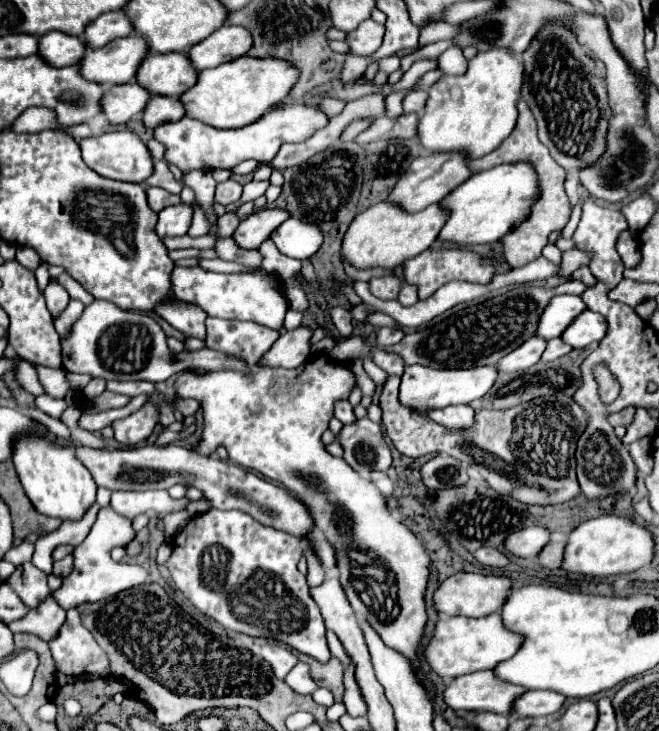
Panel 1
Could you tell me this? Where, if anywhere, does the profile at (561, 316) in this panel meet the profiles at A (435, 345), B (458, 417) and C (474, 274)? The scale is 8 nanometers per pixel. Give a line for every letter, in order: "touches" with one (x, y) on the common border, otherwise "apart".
A: touches (547, 304)
B: apart
C: apart

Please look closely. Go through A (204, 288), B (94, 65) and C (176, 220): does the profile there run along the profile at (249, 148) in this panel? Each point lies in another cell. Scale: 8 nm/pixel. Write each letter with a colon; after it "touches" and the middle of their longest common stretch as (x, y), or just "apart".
A: apart
B: apart
C: apart

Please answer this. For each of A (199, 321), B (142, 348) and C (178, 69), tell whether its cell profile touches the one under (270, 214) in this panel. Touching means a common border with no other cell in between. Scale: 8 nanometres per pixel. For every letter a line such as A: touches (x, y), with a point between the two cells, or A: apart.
A: apart
B: apart
C: apart

